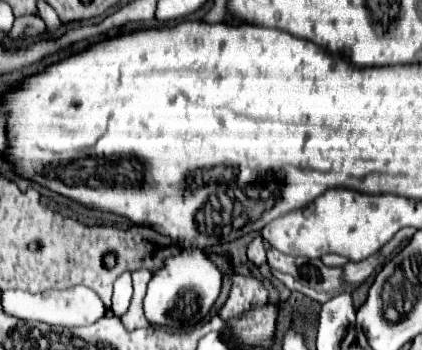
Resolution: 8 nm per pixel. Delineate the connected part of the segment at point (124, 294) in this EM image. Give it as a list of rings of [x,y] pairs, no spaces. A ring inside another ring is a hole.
[[[125,271],[117,281],[115,281],[115,291],[113,291],[113,313],[115,315],[123,315],[129,307],[133,295],[133,283],[131,283],[131,273]]]

